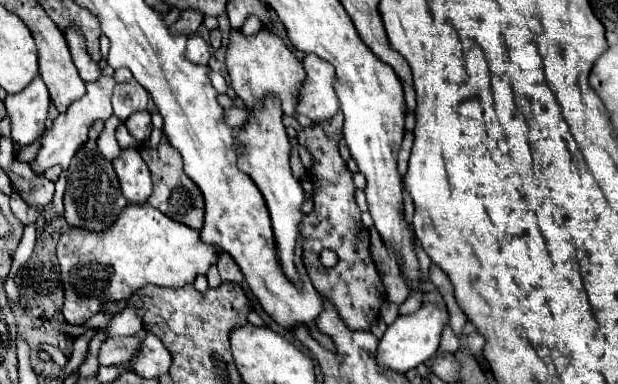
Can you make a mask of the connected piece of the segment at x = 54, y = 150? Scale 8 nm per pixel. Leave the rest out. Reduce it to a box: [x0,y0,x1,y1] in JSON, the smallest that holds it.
[31,76,115,176]

